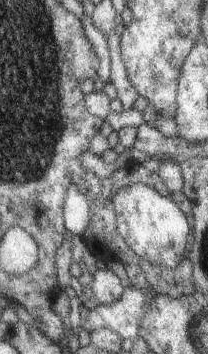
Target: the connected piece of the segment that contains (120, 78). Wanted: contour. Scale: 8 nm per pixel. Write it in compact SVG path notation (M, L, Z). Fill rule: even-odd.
M114 32L105 37L108 47L110 92L113 97L118 98L121 102L122 109L127 111L132 109L138 94L128 82L120 57L119 37Z

